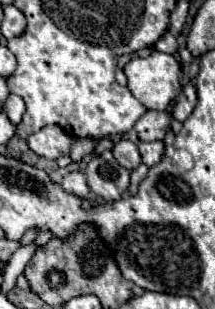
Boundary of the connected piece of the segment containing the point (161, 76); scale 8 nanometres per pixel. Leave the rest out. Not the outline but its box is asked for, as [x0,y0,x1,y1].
[124,51,180,109]

